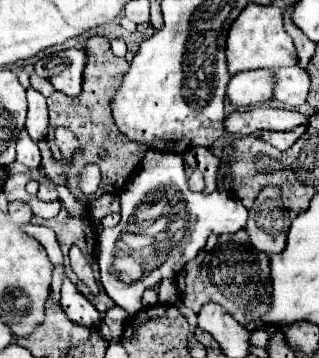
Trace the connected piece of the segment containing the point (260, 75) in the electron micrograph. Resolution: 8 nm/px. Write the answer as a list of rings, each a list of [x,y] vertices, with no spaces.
[[[271,69],[243,71],[231,77],[227,85],[227,97],[237,109],[245,105],[257,105],[273,99],[273,85],[275,81]]]

